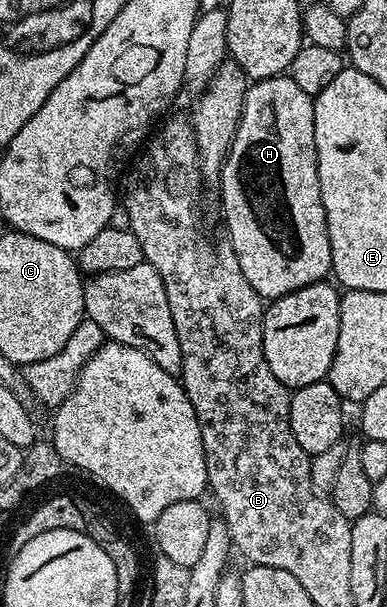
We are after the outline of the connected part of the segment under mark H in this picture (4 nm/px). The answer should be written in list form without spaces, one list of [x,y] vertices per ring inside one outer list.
[[[288,74],[250,82],[245,93],[241,124],[229,146],[229,158],[221,169],[219,186],[225,227],[229,230],[227,241],[233,246],[243,277],[247,277],[251,289],[255,289],[265,301],[320,283],[333,269],[327,217],[319,189],[313,101],[314,96],[303,93]]]

